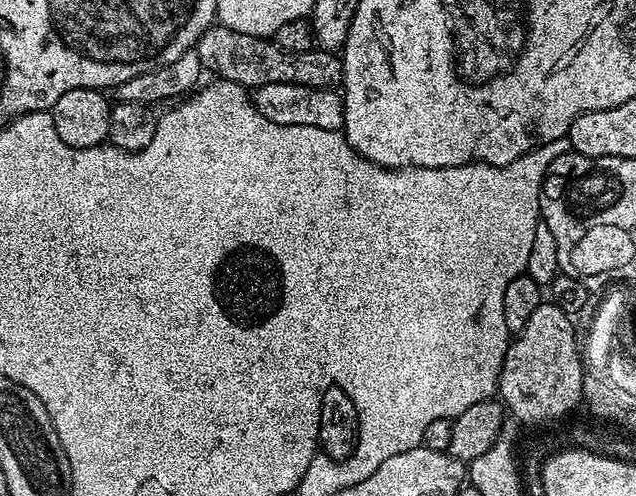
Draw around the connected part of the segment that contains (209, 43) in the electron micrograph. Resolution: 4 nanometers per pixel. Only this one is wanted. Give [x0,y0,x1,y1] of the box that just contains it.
[194,24,342,90]

